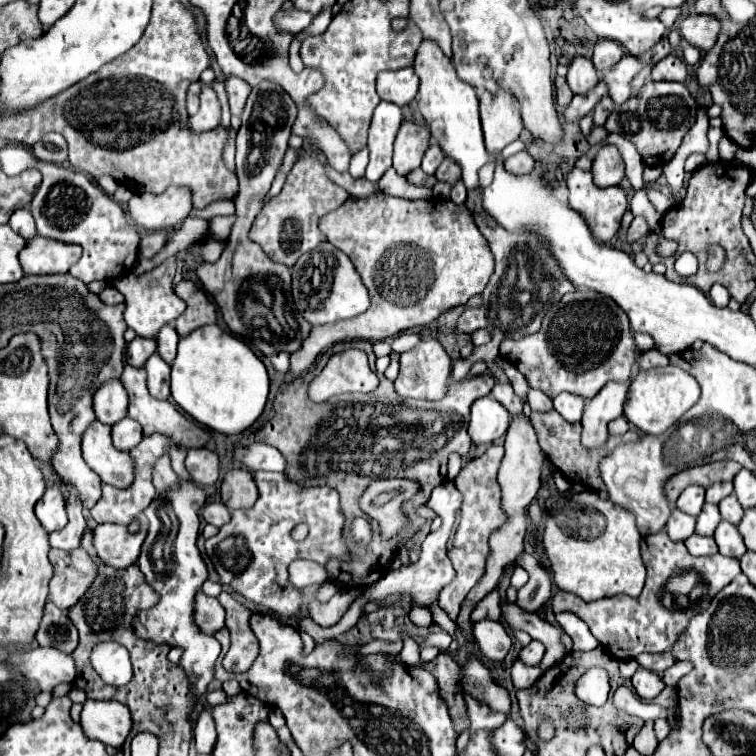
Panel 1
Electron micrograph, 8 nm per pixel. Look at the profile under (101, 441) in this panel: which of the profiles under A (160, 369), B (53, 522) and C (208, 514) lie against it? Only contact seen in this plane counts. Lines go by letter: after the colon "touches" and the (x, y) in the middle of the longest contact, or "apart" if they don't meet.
A: apart
B: apart
C: apart

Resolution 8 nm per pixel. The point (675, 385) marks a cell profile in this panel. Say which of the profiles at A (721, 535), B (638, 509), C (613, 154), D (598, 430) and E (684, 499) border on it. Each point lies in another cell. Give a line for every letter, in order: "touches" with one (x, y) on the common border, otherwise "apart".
A: apart
B: touches (651, 434)
C: apart
D: touches (625, 398)
E: apart

